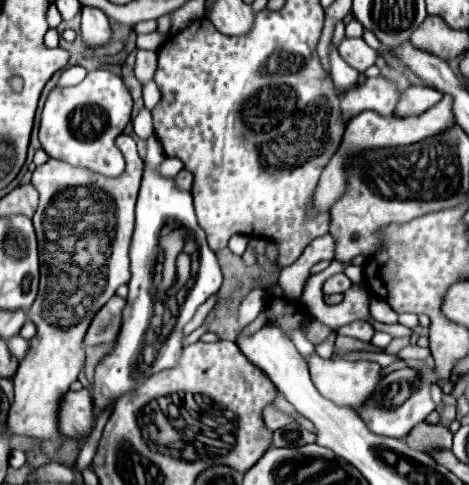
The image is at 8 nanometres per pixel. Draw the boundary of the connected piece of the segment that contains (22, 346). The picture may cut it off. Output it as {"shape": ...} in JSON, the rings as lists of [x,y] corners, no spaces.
{"shape":[[[8,340],[8,348],[10,354],[20,360],[28,352],[28,340]]]}

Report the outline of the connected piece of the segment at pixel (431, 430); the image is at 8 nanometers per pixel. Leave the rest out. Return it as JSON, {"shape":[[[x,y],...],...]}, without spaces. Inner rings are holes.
{"shape":[[[426,422],[418,424],[412,428],[412,432],[406,436],[406,442],[410,448],[426,452],[426,448],[450,448],[452,444],[452,434],[444,426],[430,426]]]}

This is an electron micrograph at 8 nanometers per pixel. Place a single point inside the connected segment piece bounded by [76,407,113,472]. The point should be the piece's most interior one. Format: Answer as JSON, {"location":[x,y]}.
{"location":[88,450]}

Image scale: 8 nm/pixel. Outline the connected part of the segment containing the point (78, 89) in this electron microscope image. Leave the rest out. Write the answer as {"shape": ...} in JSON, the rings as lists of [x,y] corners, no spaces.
{"shape":[[[98,68],[94,72],[88,72],[88,76],[78,84],[70,88],[60,88],[56,86],[42,110],[42,122],[40,122],[40,144],[46,150],[50,158],[64,160],[76,168],[84,168],[102,176],[120,176],[124,172],[124,156],[118,152],[114,140],[120,136],[130,122],[130,112],[132,112],[132,96],[126,90],[124,82],[120,76],[114,76],[108,68]]]}

